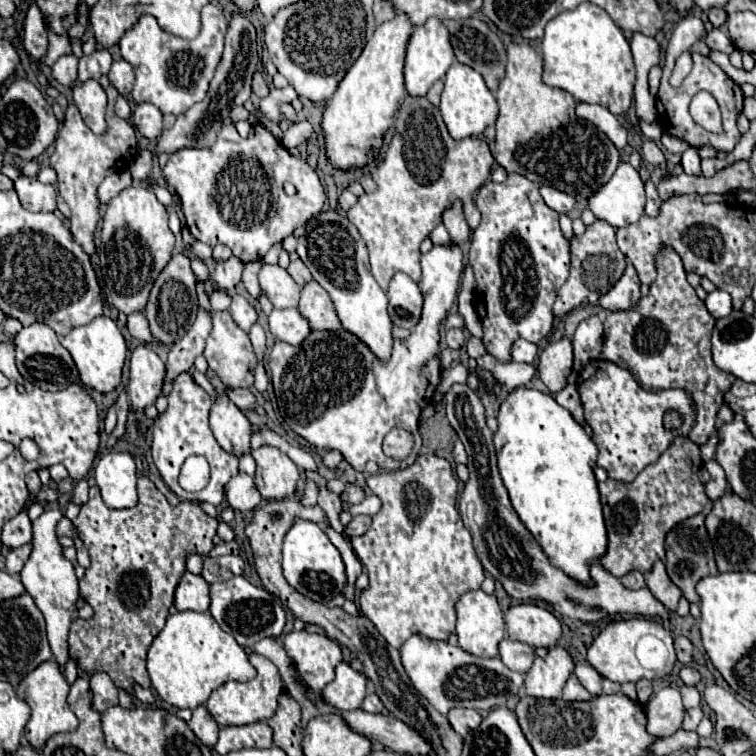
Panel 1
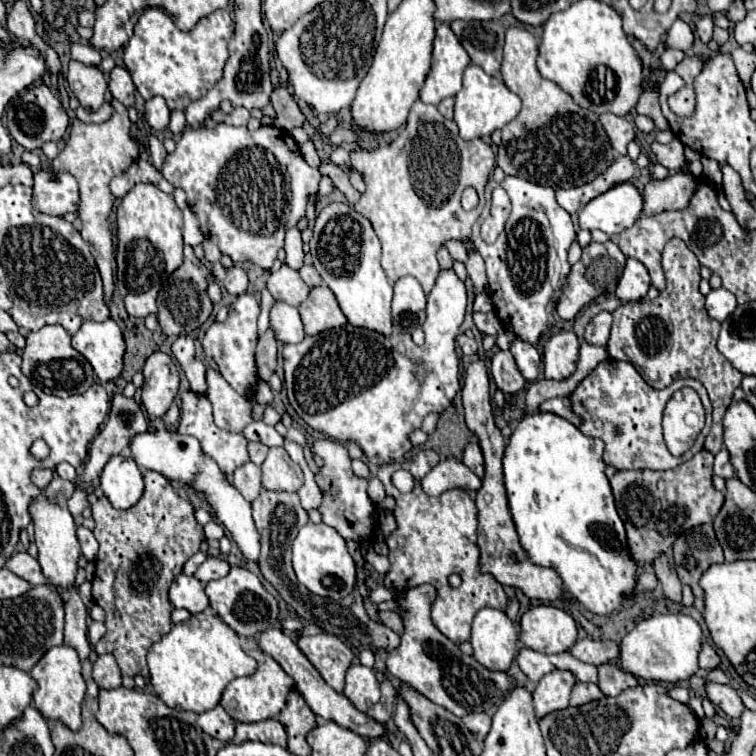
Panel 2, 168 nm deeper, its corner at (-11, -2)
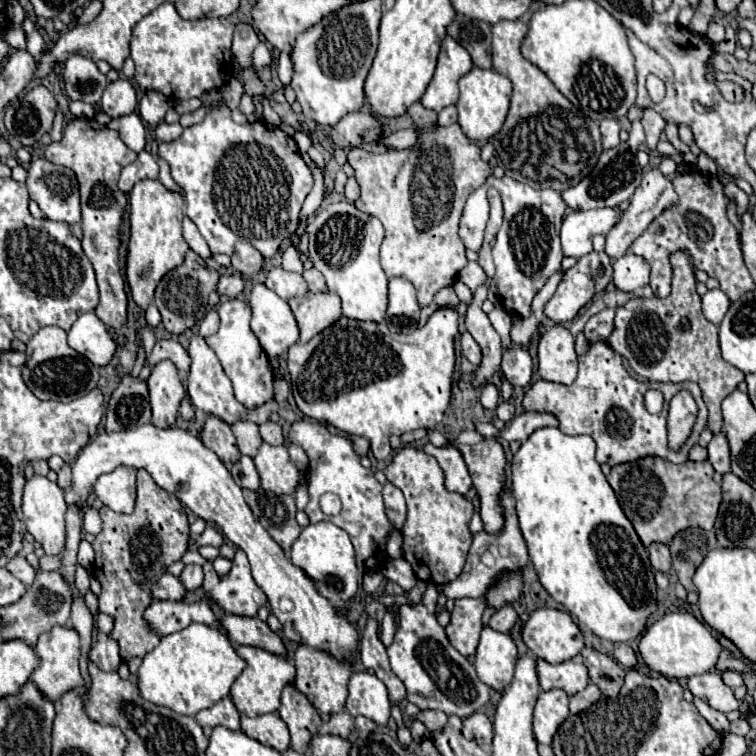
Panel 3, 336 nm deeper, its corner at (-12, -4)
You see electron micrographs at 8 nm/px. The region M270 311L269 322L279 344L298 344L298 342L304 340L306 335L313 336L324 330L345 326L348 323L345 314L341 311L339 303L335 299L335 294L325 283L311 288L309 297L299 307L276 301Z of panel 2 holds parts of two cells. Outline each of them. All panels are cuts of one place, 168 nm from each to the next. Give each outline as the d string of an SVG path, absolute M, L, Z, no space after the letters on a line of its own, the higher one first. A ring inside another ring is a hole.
M325 283L310 289L309 297L300 304L298 312L308 336L345 326L348 323L335 299L335 294Z
M276 301L270 309L270 325L279 344L298 344L306 337L298 307Z

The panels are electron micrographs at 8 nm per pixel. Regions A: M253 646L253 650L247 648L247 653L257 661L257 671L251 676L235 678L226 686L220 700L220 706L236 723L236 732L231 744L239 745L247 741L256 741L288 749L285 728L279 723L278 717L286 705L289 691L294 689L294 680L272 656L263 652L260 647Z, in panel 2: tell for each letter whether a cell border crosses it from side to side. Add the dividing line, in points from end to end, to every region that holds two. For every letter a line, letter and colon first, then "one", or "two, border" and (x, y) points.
A: two, border (277, 719), (269, 718), (236, 723)

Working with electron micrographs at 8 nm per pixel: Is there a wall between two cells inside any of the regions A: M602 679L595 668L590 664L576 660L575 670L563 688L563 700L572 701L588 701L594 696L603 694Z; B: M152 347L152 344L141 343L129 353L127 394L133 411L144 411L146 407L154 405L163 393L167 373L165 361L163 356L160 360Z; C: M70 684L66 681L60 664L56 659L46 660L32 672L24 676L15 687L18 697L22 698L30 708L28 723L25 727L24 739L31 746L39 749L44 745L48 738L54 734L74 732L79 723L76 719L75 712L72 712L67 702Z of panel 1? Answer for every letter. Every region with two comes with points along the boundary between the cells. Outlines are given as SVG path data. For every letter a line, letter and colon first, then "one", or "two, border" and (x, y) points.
A: two, border (573, 673), (579, 683), (593, 696)
B: one
C: one

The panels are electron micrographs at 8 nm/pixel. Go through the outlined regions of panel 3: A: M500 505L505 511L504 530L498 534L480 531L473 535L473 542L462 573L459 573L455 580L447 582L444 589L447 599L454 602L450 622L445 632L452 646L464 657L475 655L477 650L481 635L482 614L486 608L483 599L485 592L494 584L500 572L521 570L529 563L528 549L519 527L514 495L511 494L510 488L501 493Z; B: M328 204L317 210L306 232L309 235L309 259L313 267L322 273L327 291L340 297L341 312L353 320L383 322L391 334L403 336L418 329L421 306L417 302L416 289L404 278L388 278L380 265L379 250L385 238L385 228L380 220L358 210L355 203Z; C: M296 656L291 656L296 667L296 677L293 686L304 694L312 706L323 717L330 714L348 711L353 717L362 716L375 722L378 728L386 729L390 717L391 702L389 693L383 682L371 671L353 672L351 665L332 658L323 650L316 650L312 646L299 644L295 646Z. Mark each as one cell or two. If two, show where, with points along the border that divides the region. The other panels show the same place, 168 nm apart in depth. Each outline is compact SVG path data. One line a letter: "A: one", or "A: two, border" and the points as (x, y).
A: two, border (482, 597), (460, 597), (453, 601)
B: two, border (388, 278), (387, 299), (385, 320)
C: two, border (353, 672), (347, 684), (348, 692), (344, 705), (346, 709)

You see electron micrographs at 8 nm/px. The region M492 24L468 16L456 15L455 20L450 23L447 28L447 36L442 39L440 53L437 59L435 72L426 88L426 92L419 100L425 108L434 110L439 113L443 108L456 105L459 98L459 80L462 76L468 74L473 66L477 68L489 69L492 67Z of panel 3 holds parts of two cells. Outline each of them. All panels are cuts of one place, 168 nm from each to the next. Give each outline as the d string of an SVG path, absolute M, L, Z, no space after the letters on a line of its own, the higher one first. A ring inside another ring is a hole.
M456 15L447 28L447 36L456 40L470 54L477 68L492 67L492 24L468 16Z
M446 36L442 39L440 53L432 80L430 80L430 84L428 84L426 92L424 92L419 102L421 102L425 108L434 110L434 112L437 113L443 110L443 108L456 105L459 98L459 80L462 76L468 74L473 66L474 64L472 63L468 51L462 48L451 36Z

